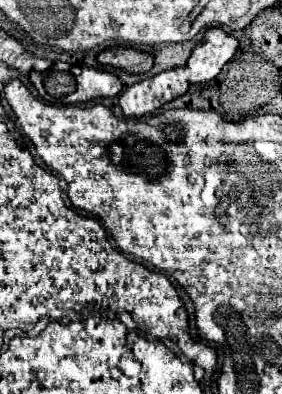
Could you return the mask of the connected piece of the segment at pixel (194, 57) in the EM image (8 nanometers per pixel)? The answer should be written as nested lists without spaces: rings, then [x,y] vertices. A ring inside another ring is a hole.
[[[222,28],[206,30],[202,42],[196,44],[188,58],[188,80],[192,84],[212,80],[214,76],[218,76],[222,66],[234,56],[236,48],[238,40],[226,34]]]

